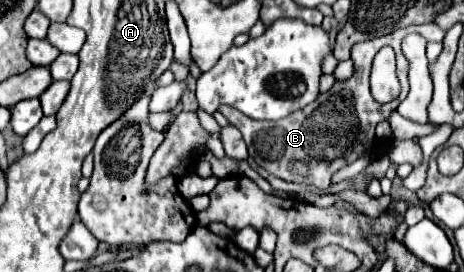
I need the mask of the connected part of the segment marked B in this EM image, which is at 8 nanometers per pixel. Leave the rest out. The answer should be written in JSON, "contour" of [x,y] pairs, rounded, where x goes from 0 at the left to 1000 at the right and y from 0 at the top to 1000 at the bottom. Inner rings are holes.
{"contour":[[[916,85],[916,92],[890,92],[890,99],[873,99],[873,107],[856,107],[830,136],[808,136],[782,158],[761,165],[756,180],[756,224],[765,239],[765,268],[756,290],[748,298],[726,298],[705,342],[692,342],[683,357],[683,371],[675,371],[675,386],[657,393],[653,408],[627,415],[623,430],[610,430],[606,445],[545,445],[541,430],[528,430],[519,408],[494,393],[494,386],[476,386],[476,415],[494,438],[494,452],[502,467],[511,467],[524,489],[524,511],[532,526],[537,570],[550,585],[550,599],[558,614],[567,614],[575,636],[606,651],[614,665],[636,665],[644,658],[644,673],[662,673],[662,680],[683,680],[705,688],[709,658],[722,629],[731,629],[735,614],[761,599],[787,548],[787,518],[804,518],[808,511],[808,467],[821,445],[834,445],[843,408],[856,401],[856,386],[877,357],[881,342],[879,261],[881,232],[869,195],[864,195],[864,151],[873,129],[881,121],[903,121],[912,129],[920,151],[955,151],[959,114],[938,92],[938,85]],[[825,165],[843,165],[853,199],[853,268],[860,298],[864,298],[864,349],[856,357],[856,371],[843,379],[813,379],[795,335],[795,254],[800,254],[800,217],[808,210],[808,195],[825,173]],[[627,585],[649,585],[649,592],[666,592],[657,607],[666,607],[666,651],[640,651],[631,636],[623,636],[619,599]]]}

